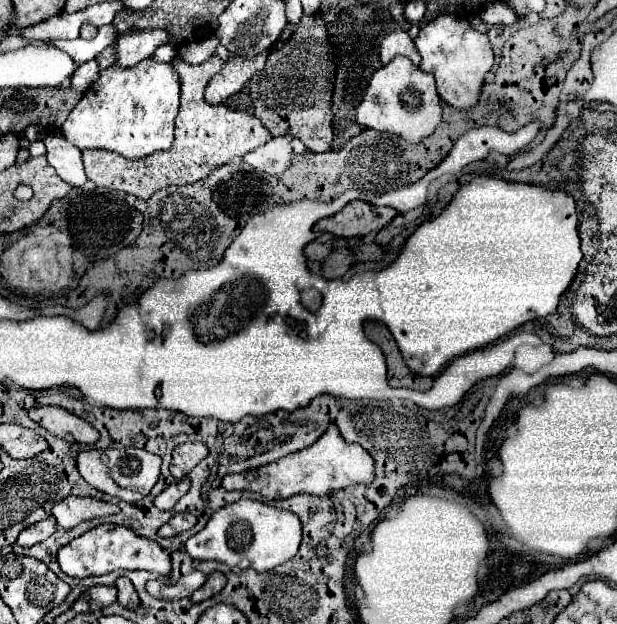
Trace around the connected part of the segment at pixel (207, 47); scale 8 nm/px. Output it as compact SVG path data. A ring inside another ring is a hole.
M217 37L203 39L203 41L191 41L191 43L185 43L183 47L179 47L179 57L189 65L197 65L197 63L207 61L215 53L217 45L219 45Z

